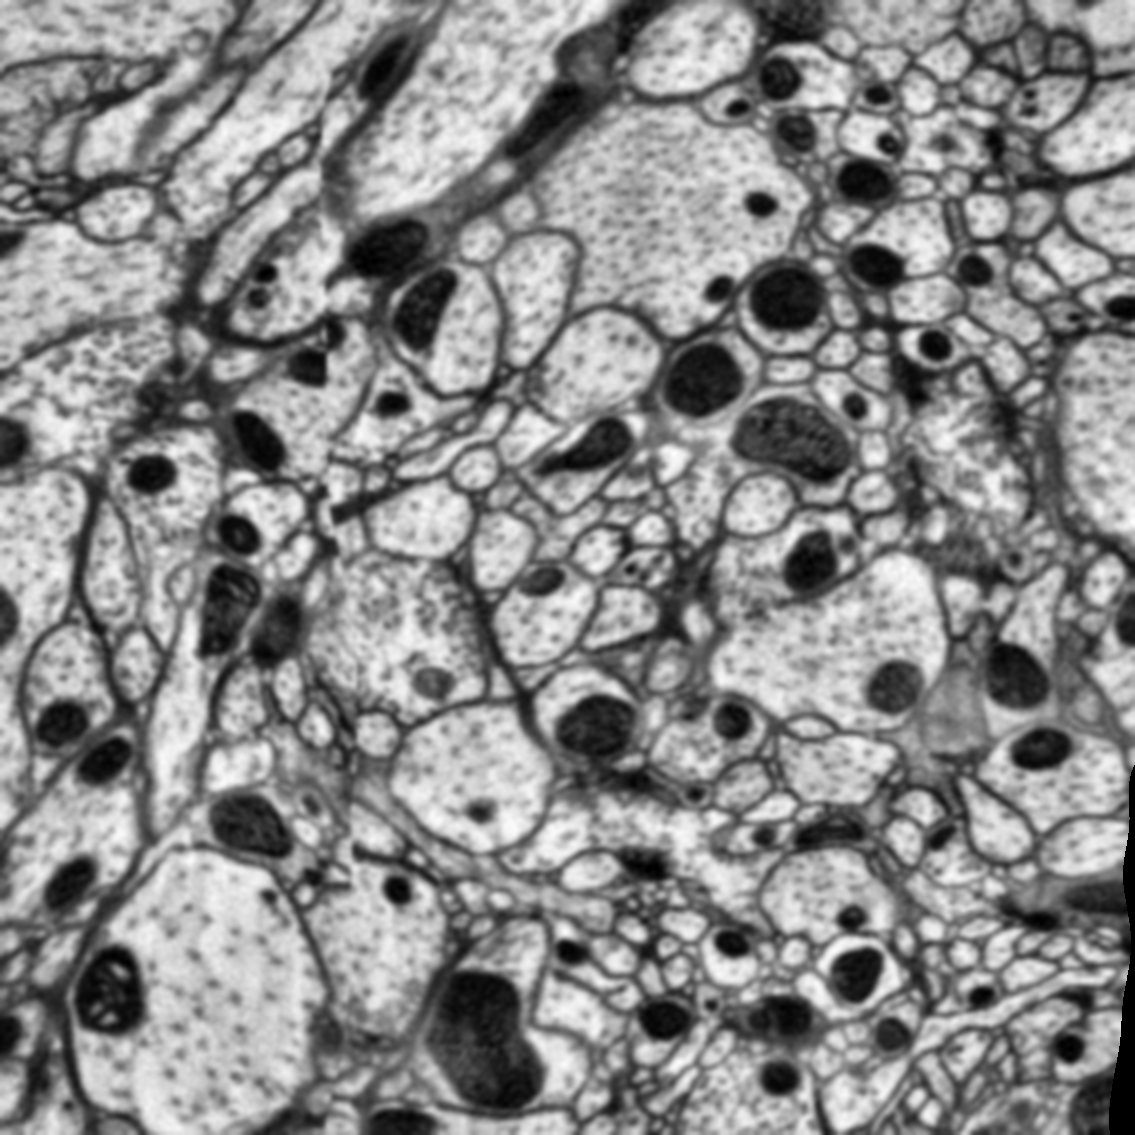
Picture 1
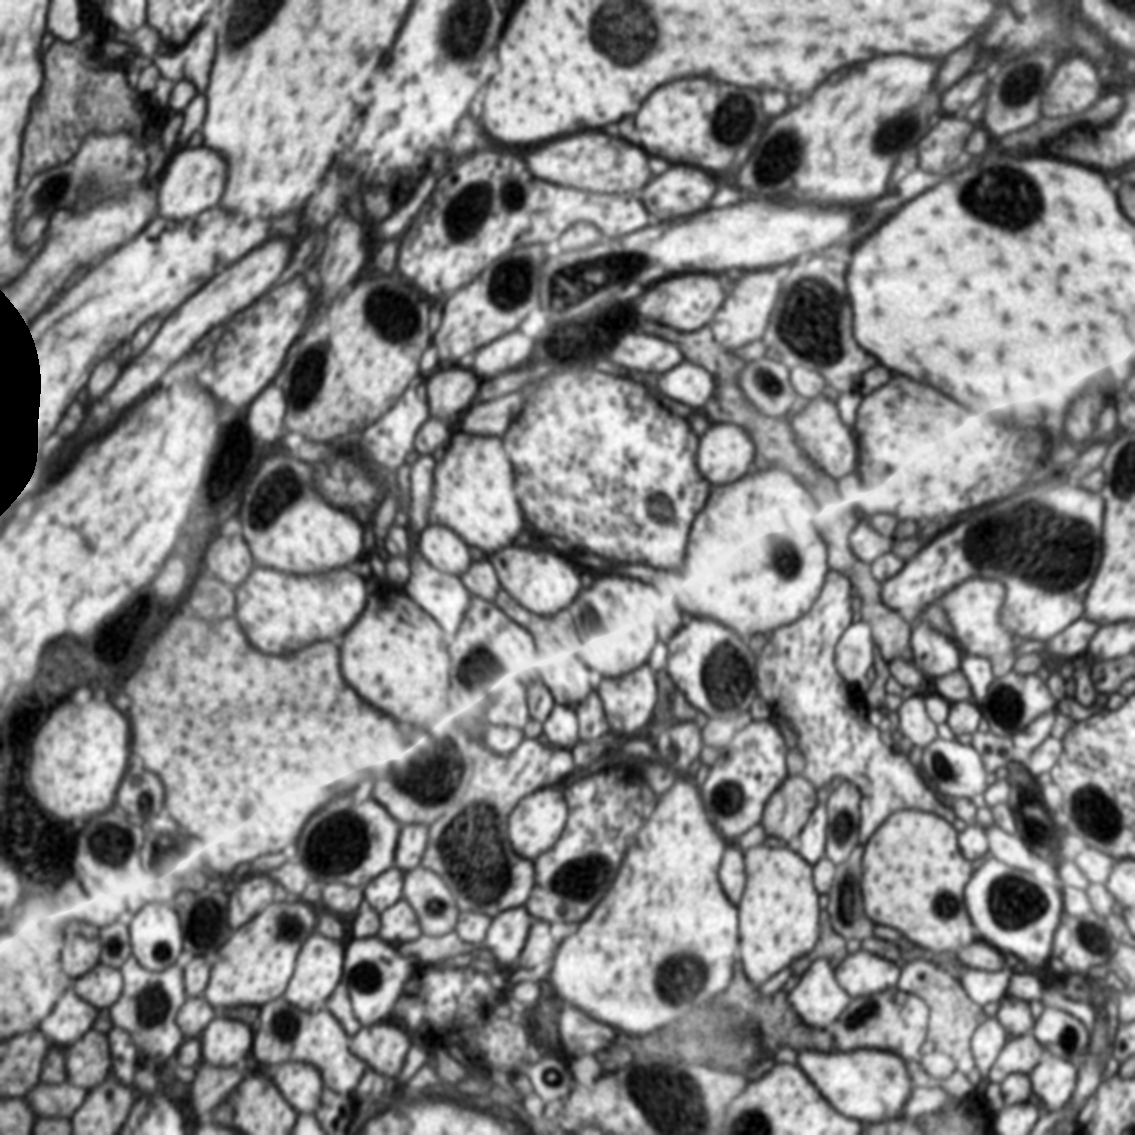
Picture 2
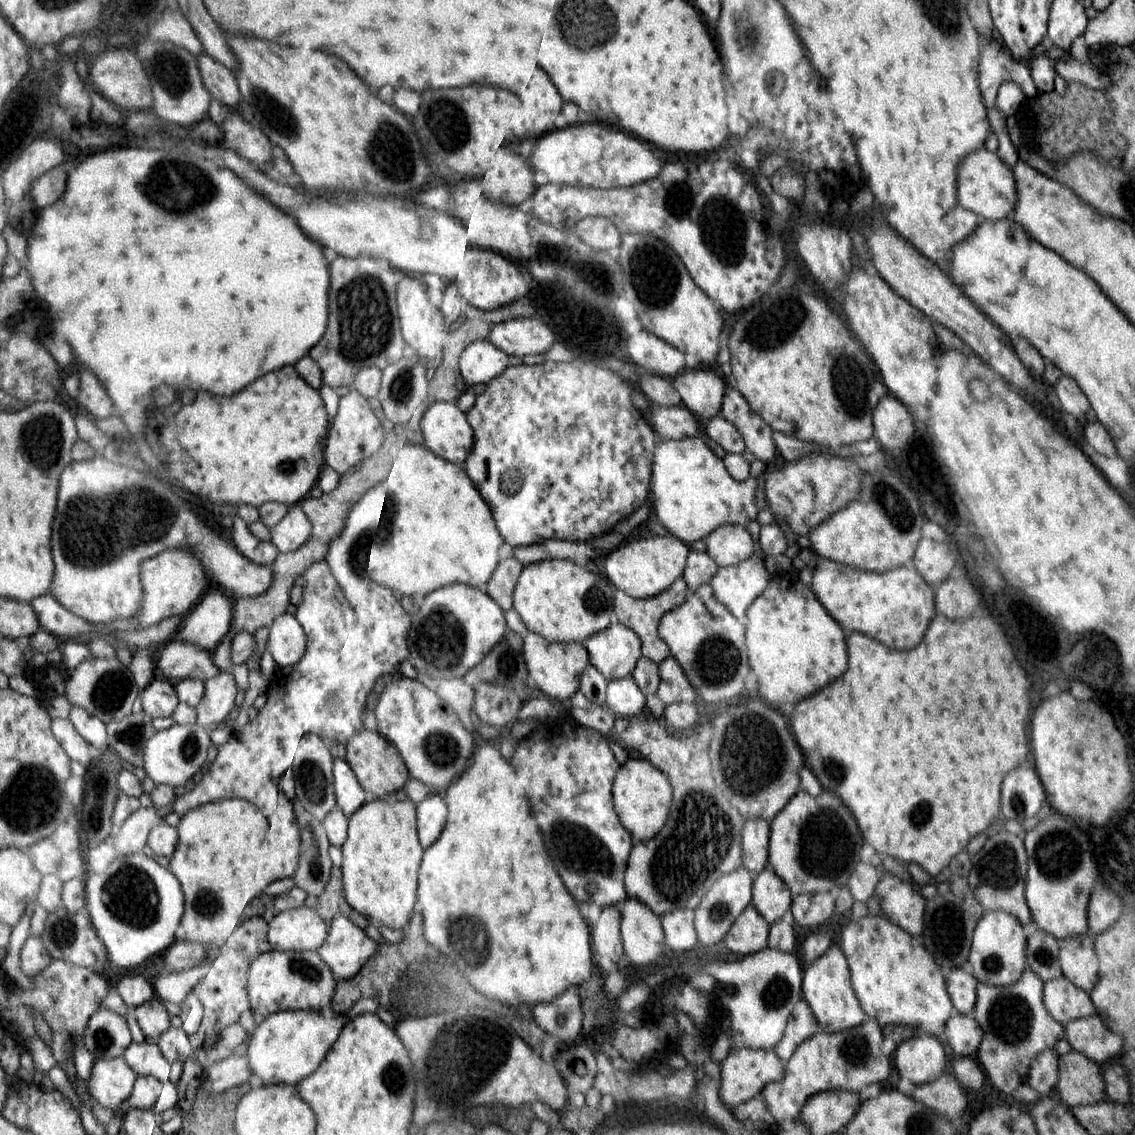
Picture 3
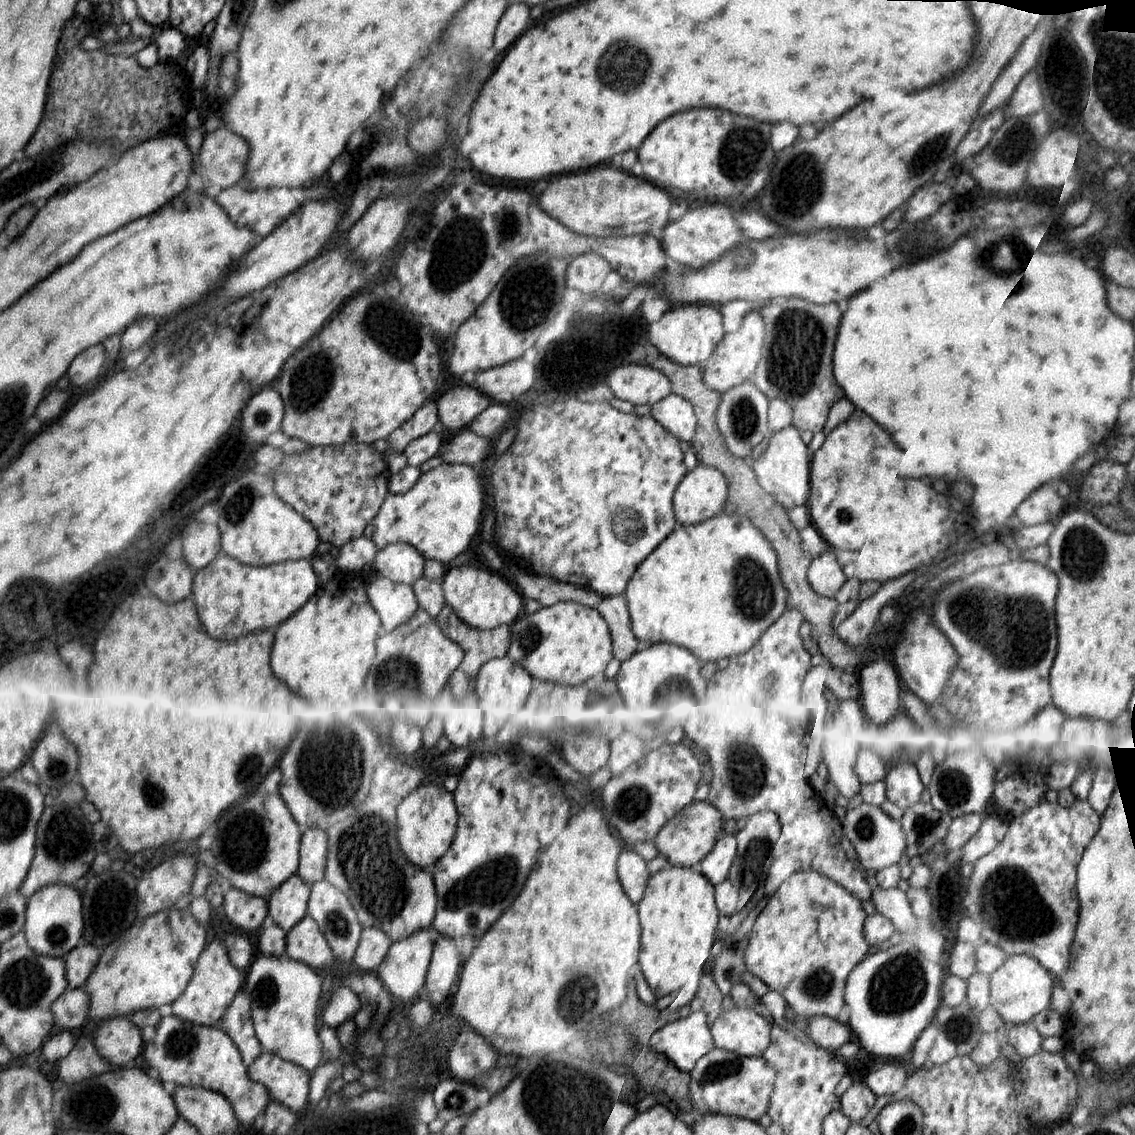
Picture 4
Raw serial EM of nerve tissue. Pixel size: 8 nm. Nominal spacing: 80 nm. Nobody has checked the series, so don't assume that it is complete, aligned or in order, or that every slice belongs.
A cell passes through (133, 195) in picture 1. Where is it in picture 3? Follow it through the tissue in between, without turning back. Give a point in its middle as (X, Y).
(984, 185)

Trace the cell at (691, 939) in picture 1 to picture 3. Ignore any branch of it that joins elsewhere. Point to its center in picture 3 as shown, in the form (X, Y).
(220, 696)

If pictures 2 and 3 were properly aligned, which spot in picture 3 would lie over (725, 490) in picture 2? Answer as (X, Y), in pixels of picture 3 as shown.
(450, 463)

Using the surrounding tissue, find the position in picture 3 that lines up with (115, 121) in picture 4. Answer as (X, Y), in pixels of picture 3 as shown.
(1081, 157)

